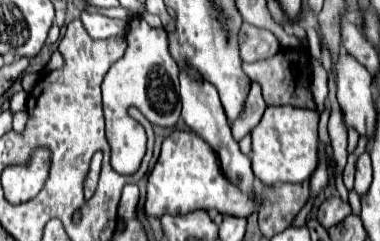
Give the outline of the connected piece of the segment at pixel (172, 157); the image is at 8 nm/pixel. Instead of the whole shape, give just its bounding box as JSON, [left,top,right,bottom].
[144,131,260,217]

